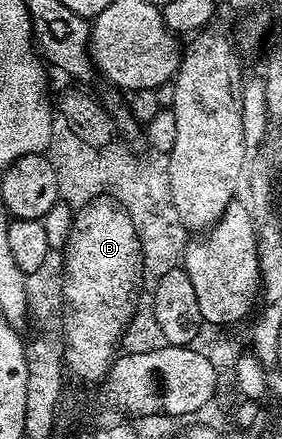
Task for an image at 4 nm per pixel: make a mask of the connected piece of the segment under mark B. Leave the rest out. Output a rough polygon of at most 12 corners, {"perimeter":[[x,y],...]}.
{"perimeter":[[101,193],[62,258],[72,364],[104,378],[137,314],[132,215]]}

